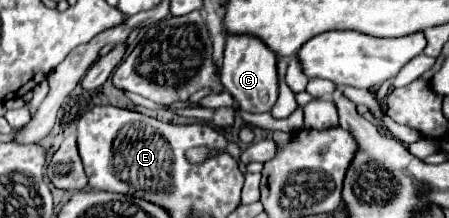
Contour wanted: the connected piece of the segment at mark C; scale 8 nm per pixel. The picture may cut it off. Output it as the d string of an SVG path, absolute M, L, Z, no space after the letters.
M226 34L224 64L220 70L222 86L234 96L238 106L246 112L270 112L278 100L278 72L276 54L256 36Z

